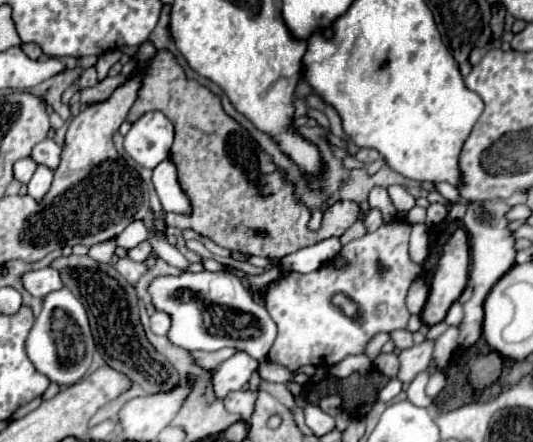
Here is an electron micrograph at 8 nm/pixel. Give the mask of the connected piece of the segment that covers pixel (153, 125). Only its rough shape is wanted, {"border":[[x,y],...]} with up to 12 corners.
{"border":[[146,112],[124,136],[124,150],[156,168],[172,146],[172,122]]}

